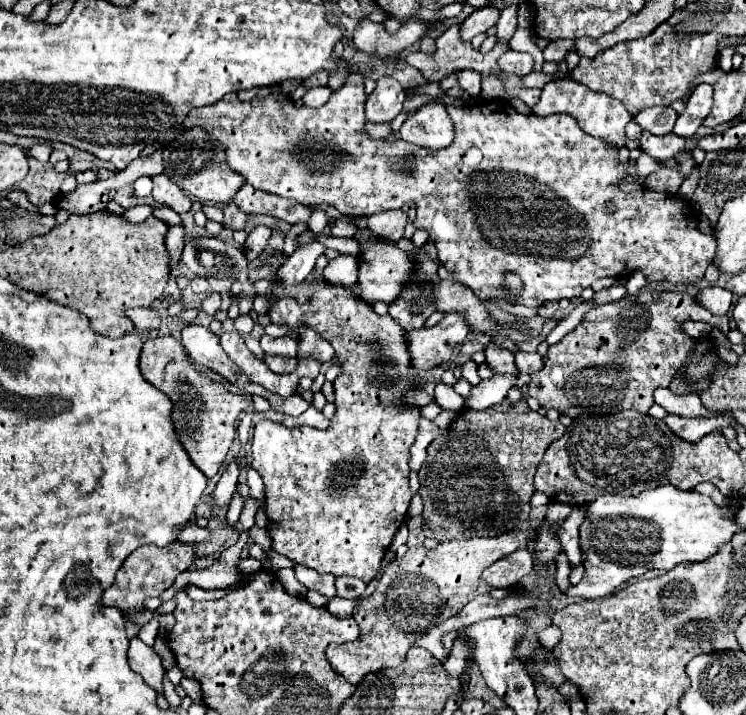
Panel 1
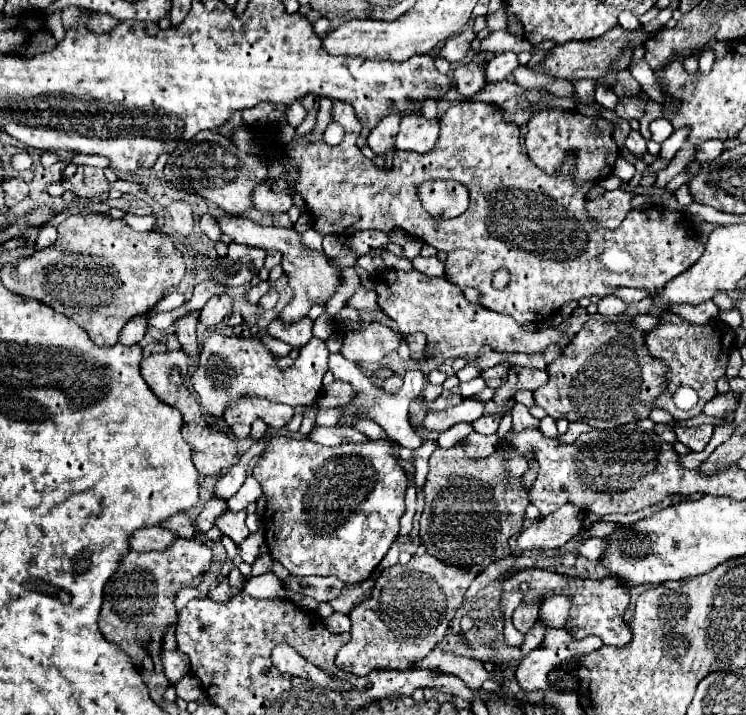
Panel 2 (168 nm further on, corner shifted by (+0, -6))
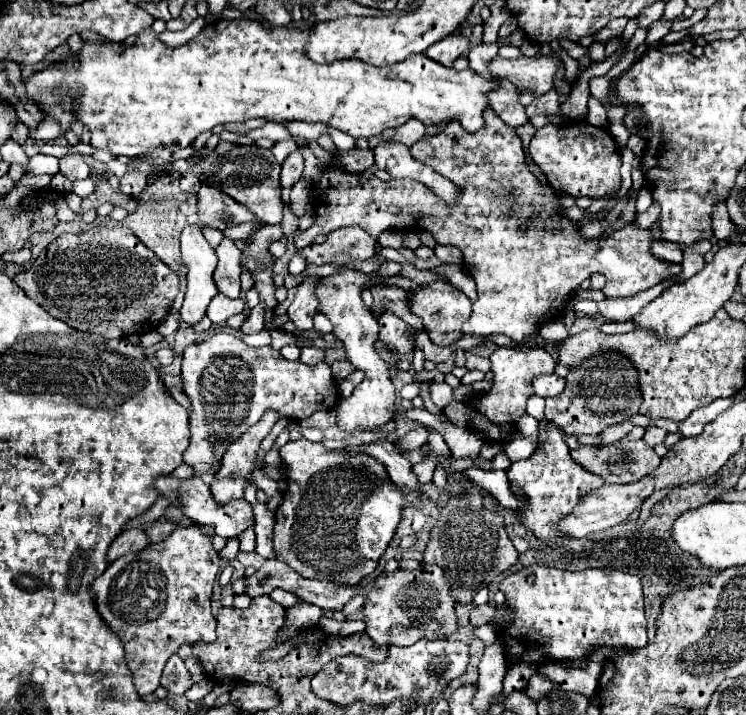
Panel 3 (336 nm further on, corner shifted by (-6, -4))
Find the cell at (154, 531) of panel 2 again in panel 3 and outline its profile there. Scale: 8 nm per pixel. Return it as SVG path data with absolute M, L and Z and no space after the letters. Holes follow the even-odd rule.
M130 528L130 530L124 530L110 546L108 550L108 560L114 562L116 558L124 556L124 554L130 554L130 552L140 552L144 550L146 546L150 546L150 538L148 534L144 532L144 528Z

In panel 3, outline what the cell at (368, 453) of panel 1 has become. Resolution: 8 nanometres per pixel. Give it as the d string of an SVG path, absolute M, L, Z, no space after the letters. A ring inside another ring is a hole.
M290 440L280 448L284 482L282 504L274 512L274 552L276 558L292 566L300 576L314 580L332 580L354 586L378 568L378 560L392 542L406 508L406 494L390 482L386 468L370 460L346 460L346 450L328 450L320 442Z

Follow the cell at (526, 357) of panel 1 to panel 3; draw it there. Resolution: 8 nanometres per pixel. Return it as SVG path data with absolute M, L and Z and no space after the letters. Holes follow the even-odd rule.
M556 374L536 377L532 382L534 393L538 396L558 396L564 390L564 378Z

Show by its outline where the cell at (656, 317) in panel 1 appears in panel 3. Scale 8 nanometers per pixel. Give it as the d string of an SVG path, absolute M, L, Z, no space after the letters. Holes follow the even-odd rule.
M622 352L592 354L586 362L570 366L566 376L566 388L554 398L546 398L546 420L558 424L572 436L578 434L598 434L606 426L620 424L640 412L642 392L638 388L638 370L634 370L630 358Z

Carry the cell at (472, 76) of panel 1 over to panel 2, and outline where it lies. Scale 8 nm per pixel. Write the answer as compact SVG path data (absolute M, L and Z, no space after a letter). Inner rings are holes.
M464 60L454 68L454 80L456 80L456 90L462 96L474 96L480 92L486 84L484 80L484 64L478 62L474 64L472 60Z

